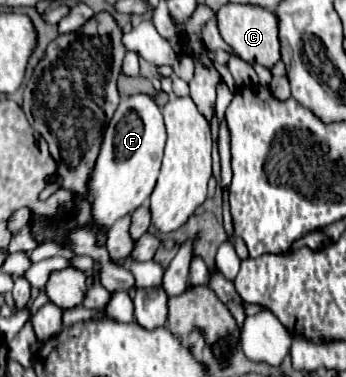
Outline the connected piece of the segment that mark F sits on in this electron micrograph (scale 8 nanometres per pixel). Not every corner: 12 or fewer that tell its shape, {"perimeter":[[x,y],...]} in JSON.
{"perimeter":[[149,94],[121,96],[91,174],[93,224],[151,196],[167,130]]}

